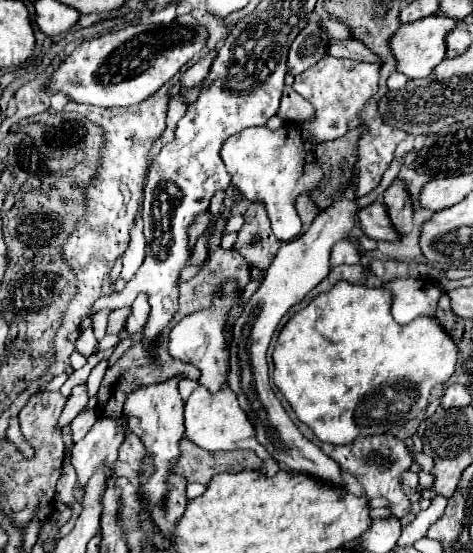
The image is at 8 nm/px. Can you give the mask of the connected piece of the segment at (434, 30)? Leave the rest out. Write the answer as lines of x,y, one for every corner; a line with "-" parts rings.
427,16
421,18
419,22
411,24
401,24
397,32
389,38
389,50
397,62
397,72
405,74
407,78
425,78
431,74
431,70
445,58
445,42
443,34
455,26
457,20
451,18
441,18
441,16

